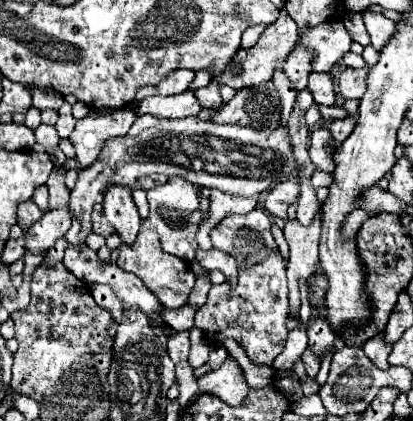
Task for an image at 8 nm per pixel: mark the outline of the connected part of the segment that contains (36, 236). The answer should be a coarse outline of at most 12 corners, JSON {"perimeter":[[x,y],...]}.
{"perimeter":[[69,207],[47,211],[25,231],[27,251],[49,249],[71,227]]}

